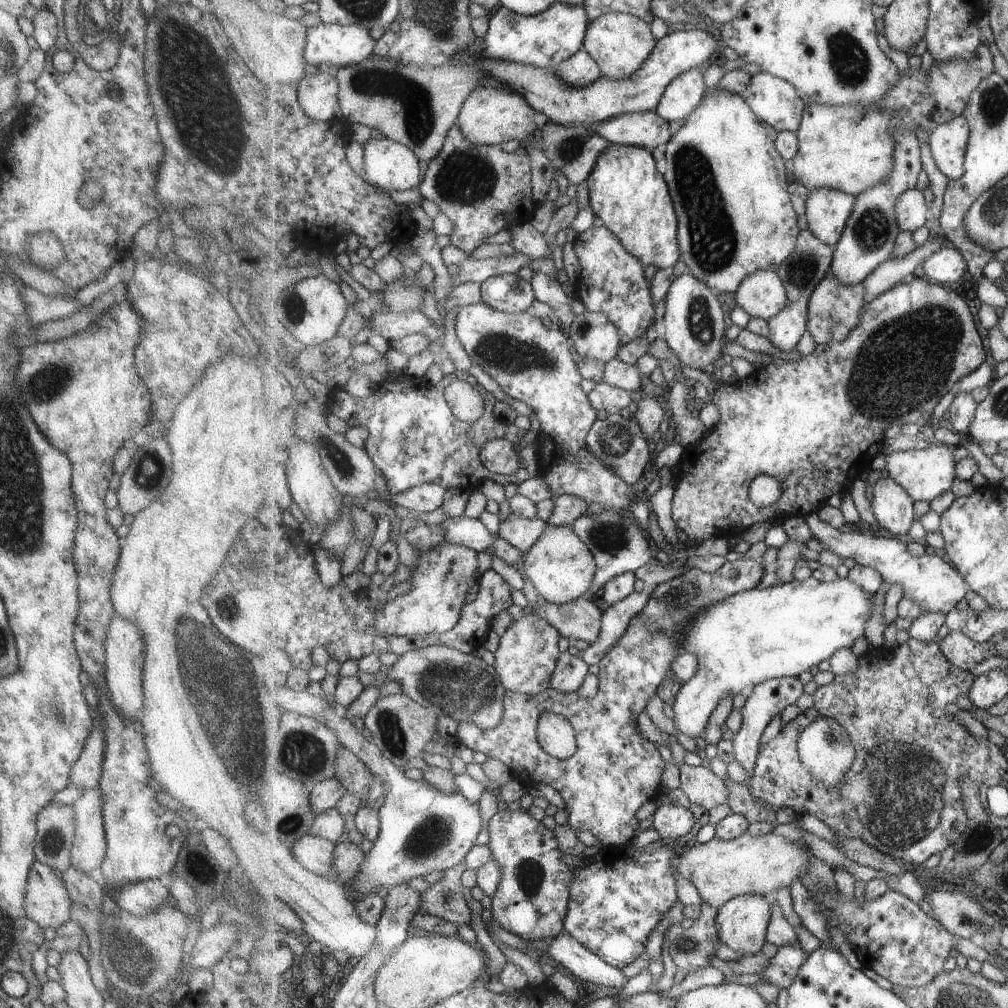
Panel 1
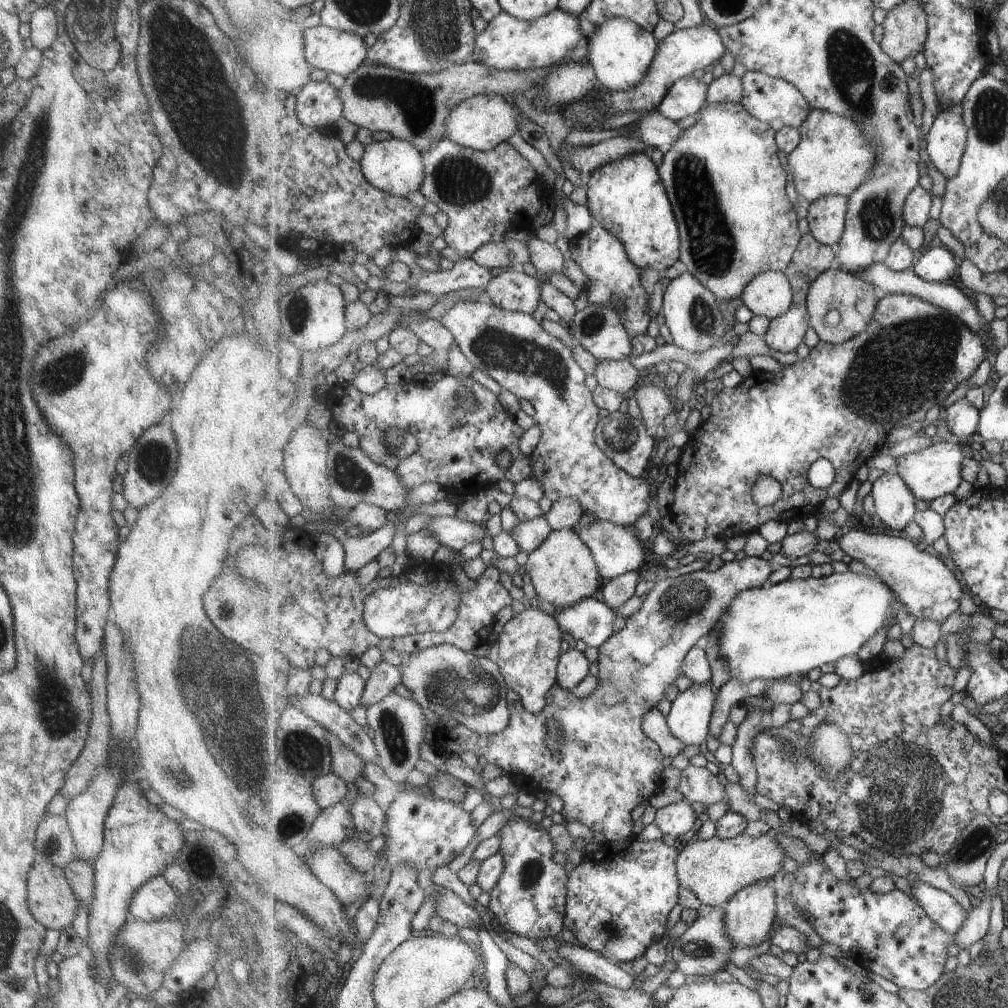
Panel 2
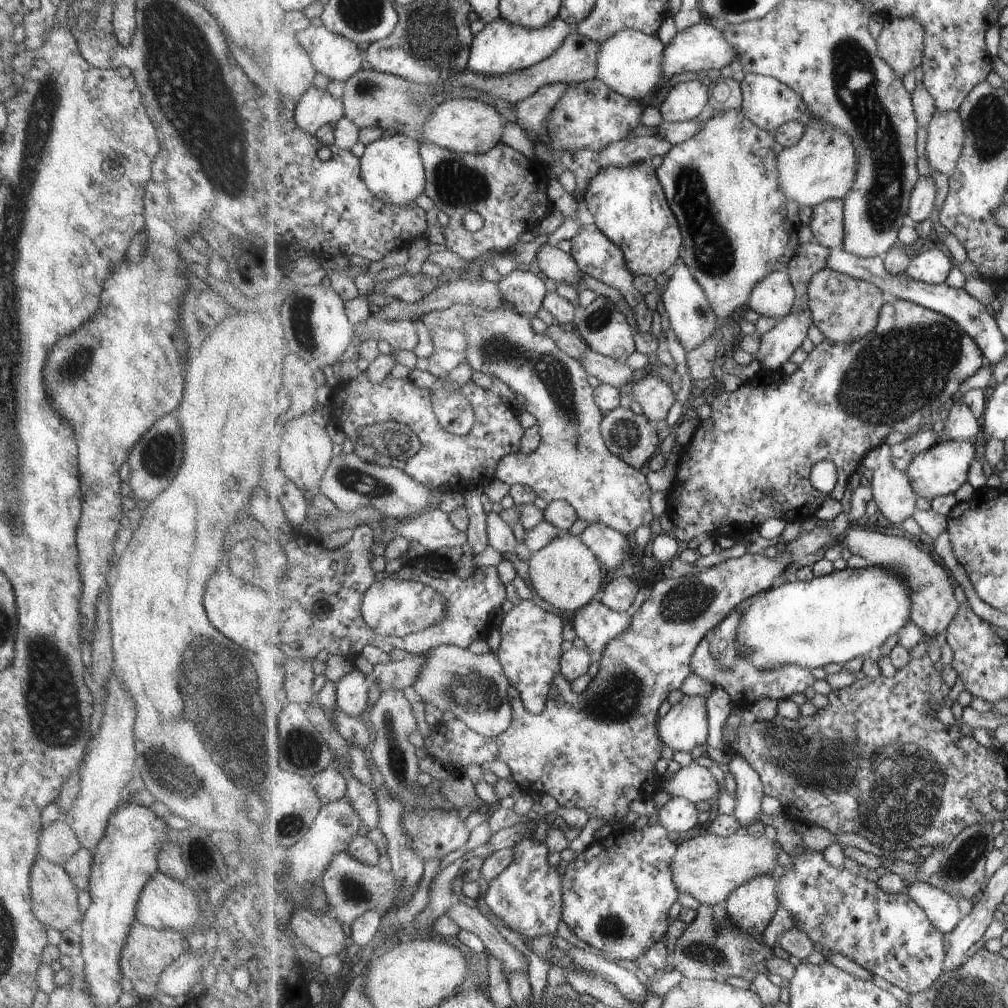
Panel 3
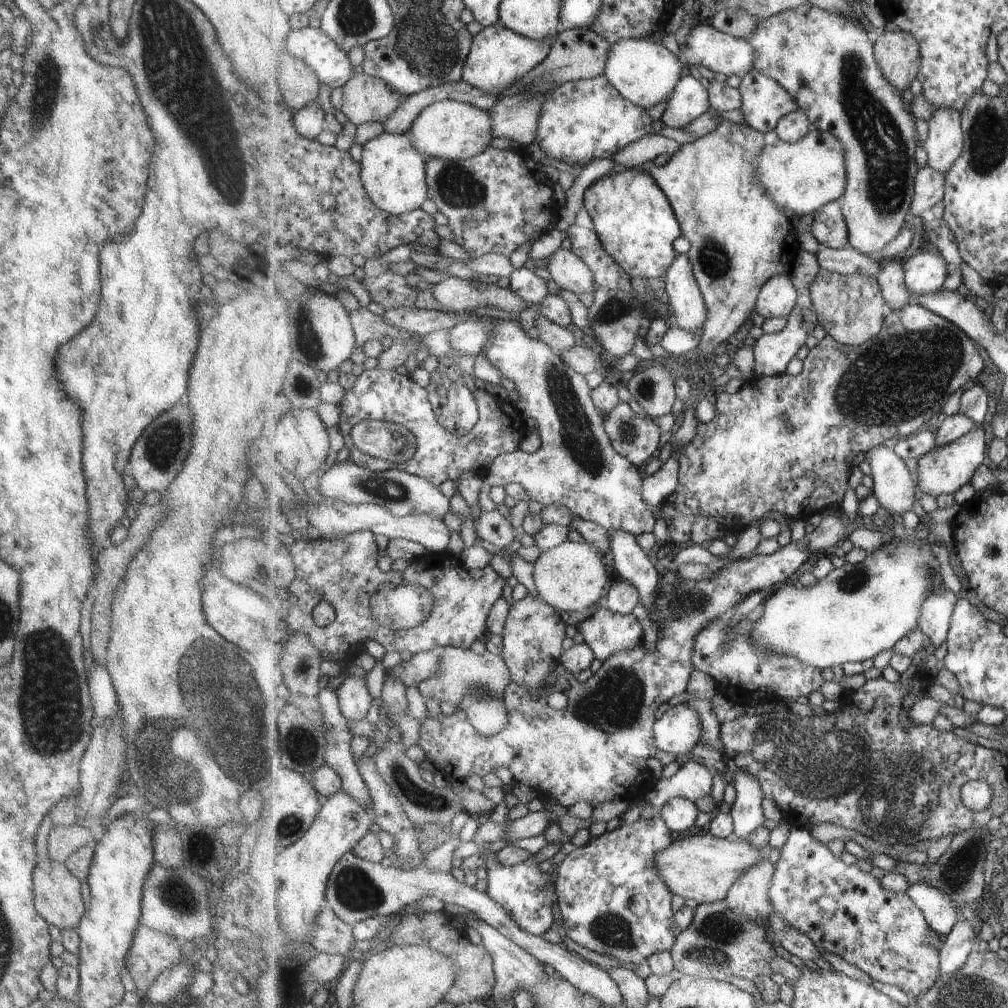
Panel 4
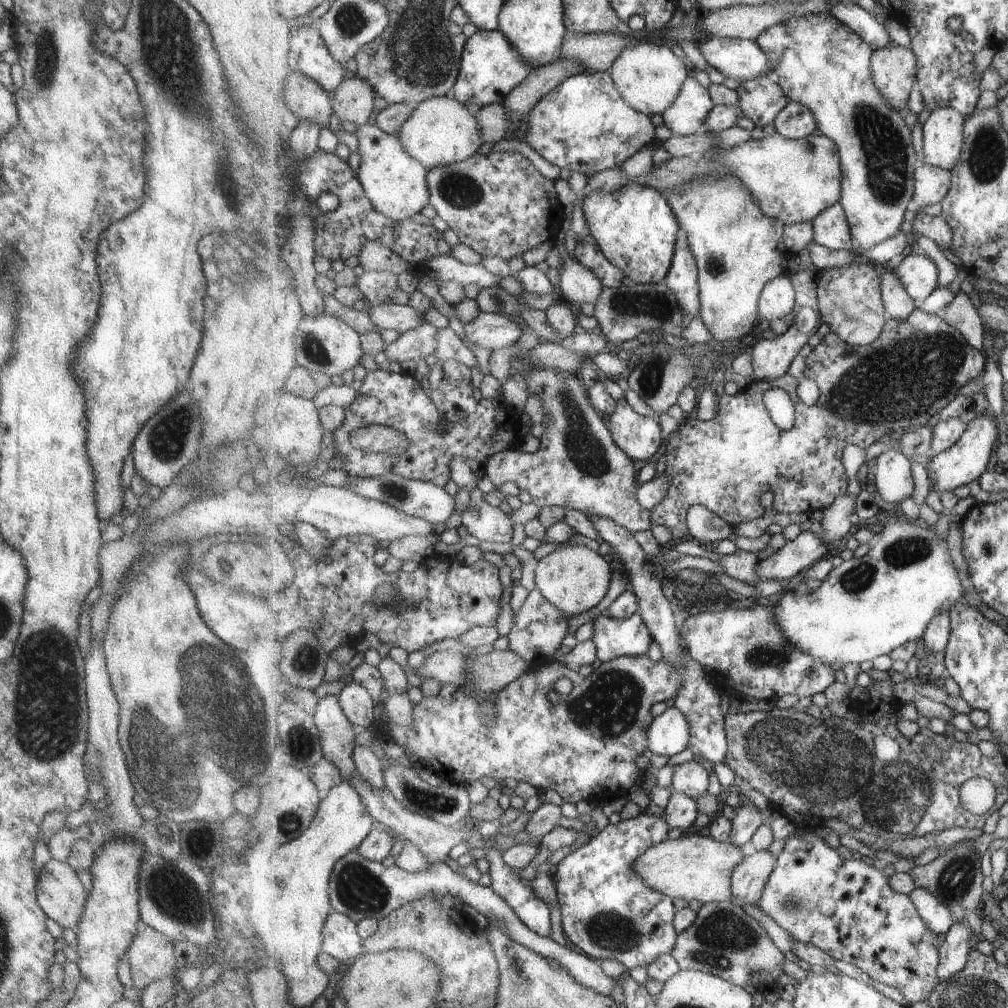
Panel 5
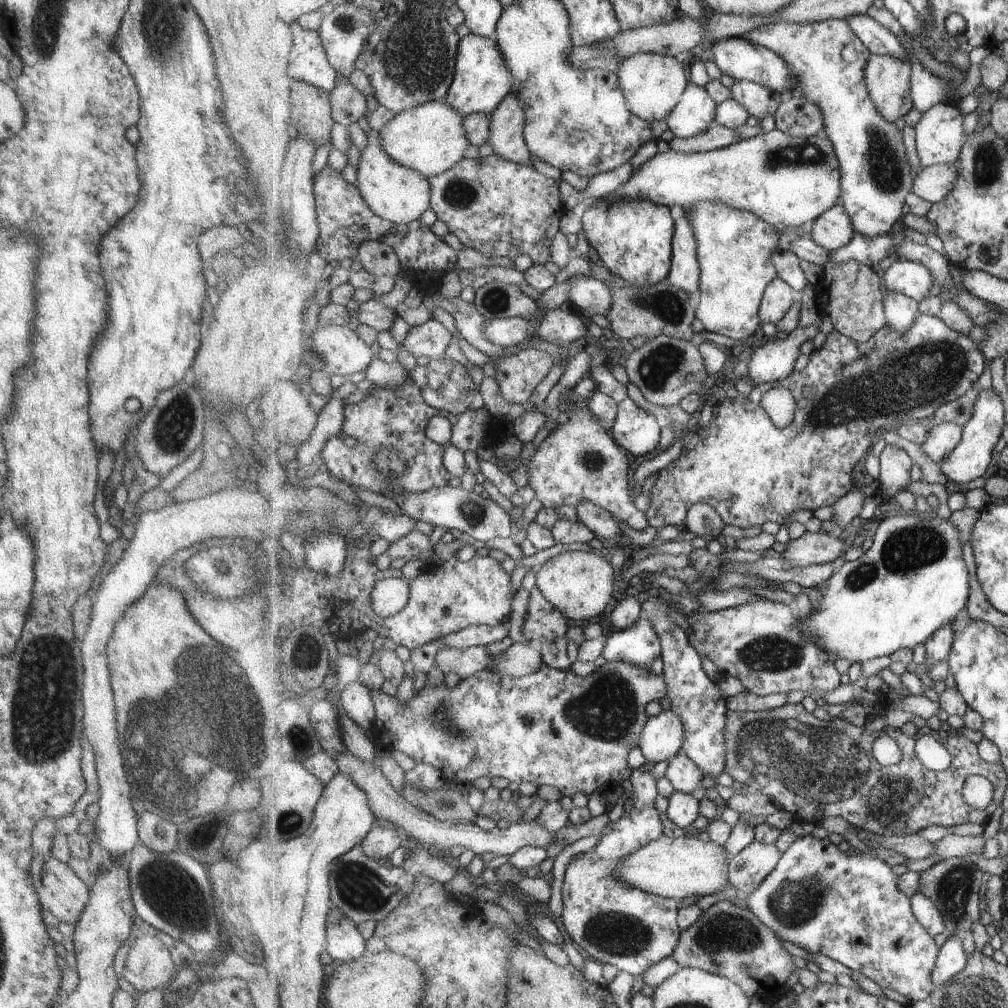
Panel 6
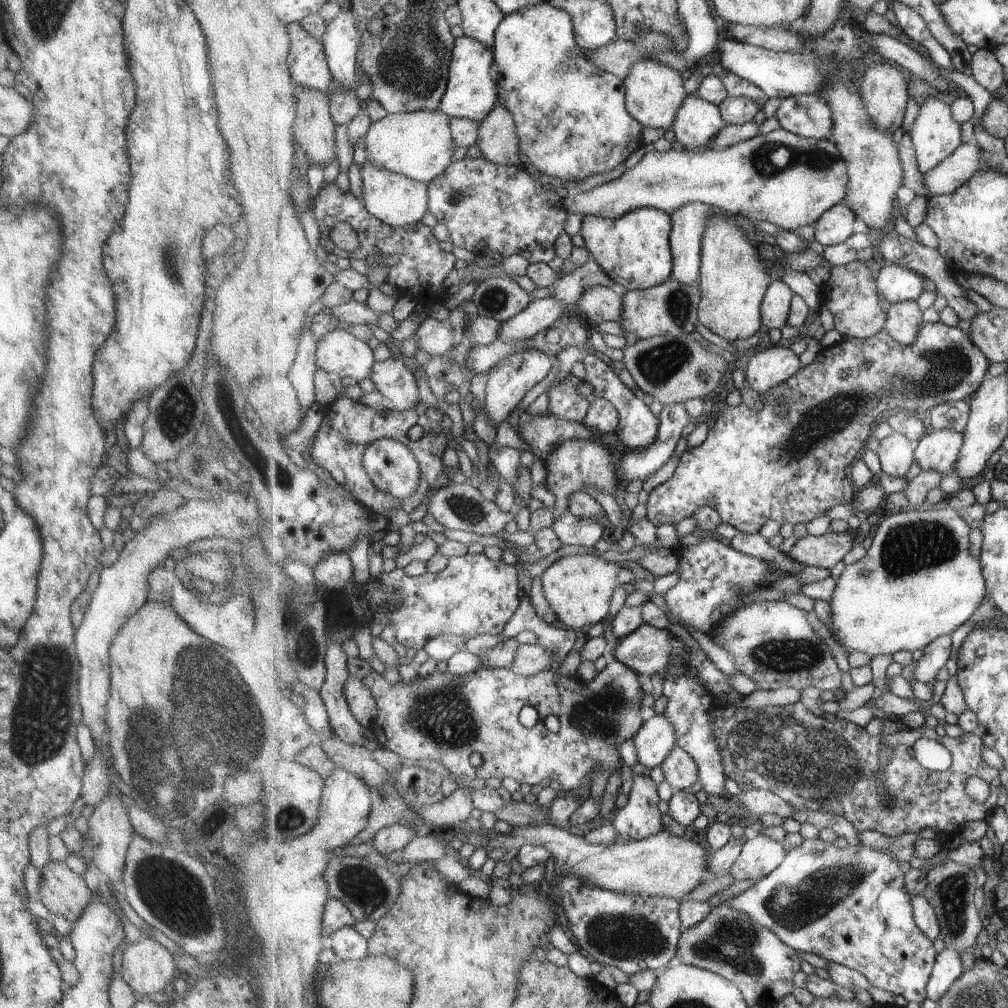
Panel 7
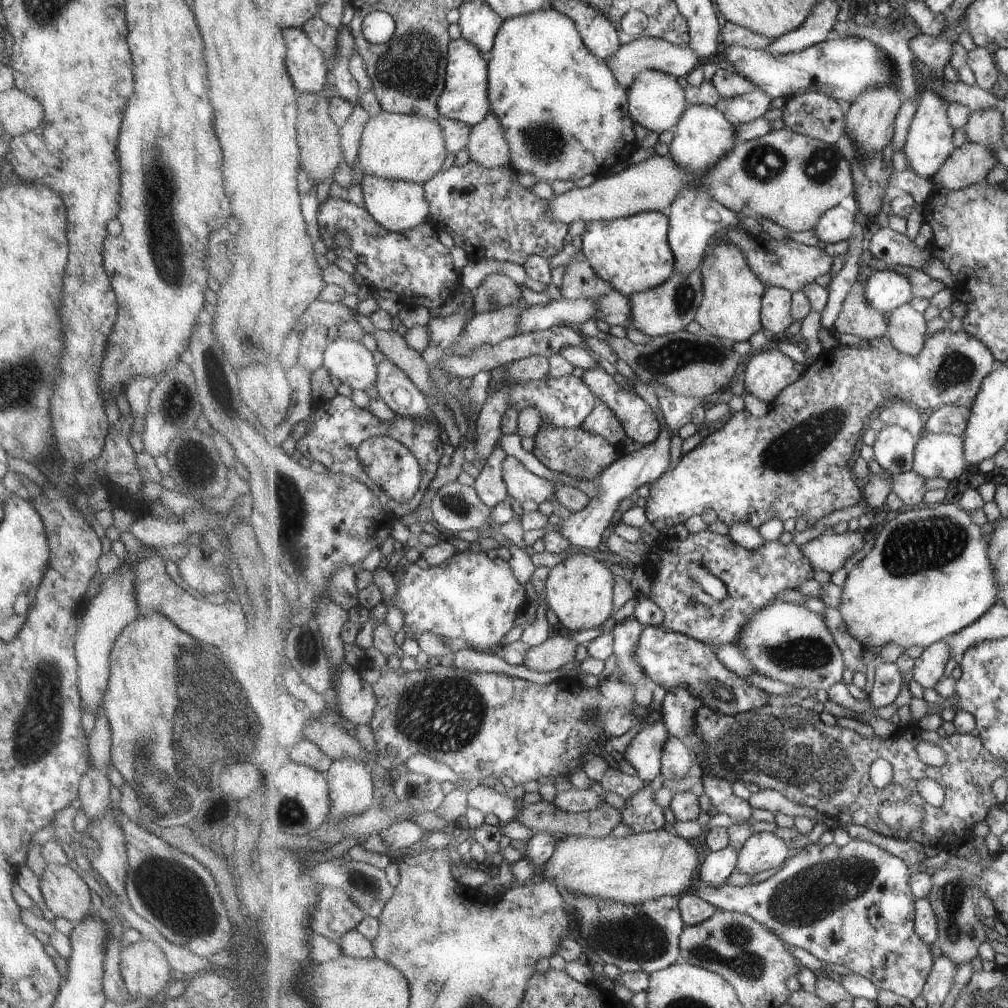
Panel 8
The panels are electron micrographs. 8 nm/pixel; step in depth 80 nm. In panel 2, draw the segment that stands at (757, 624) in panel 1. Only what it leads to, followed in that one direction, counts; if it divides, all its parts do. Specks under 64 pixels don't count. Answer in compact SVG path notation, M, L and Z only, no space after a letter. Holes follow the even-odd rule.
M869 568L866 575L847 571L844 574L833 573L830 577L821 578L789 577L782 583L741 591L725 616L712 628L720 637L715 648L730 669L729 680L733 678L750 683L757 679L769 681L806 675L817 666L829 662L833 664L843 656L857 654L863 644L873 638L879 628L885 626L885 622L893 614L891 602L895 598L898 600L897 594ZM711 681L693 683L690 689L683 691L672 702L671 711L665 717L673 736L685 745L707 741L716 698Z

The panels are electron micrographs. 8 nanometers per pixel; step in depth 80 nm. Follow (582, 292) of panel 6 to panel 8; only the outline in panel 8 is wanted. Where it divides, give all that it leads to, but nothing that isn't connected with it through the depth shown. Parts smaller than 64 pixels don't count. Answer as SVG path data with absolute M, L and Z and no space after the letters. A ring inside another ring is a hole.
M617 289L609 294L594 300L599 308L594 320L602 320L610 324L616 324L624 328L630 328L632 310L630 297L626 297Z

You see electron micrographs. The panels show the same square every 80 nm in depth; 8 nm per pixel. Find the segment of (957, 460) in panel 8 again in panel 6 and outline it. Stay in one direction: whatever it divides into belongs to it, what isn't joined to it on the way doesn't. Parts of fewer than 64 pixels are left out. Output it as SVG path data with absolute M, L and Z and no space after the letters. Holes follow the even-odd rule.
M955 423L935 424L921 448L928 458L940 464L960 445L963 433L964 427Z

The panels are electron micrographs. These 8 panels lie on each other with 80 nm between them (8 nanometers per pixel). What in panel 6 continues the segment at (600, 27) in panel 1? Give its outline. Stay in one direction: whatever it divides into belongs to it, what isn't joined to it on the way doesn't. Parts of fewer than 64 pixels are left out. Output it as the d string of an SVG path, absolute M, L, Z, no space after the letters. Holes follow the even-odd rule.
M655 51L640 52L626 58L616 73L632 111L649 122L663 118L667 120L680 103L689 84L687 64L682 63L675 55L664 55Z

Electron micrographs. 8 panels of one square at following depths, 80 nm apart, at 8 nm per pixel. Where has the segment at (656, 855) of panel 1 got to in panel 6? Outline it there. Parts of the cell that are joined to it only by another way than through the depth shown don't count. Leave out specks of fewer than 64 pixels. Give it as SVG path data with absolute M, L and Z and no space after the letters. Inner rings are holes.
M634 769L630 782L633 784L633 808L625 812L617 822L609 823L602 832L600 841L588 851L576 855L566 866L562 884L562 922L569 936L591 958L602 963L614 965L618 970L625 970L634 978L648 971L649 968L668 959L680 943L682 930L678 924L680 904L675 899L649 894L639 887L618 879L618 868L628 856L636 853L650 842L663 836L664 821L659 818L655 800L659 798L658 779L650 770Z

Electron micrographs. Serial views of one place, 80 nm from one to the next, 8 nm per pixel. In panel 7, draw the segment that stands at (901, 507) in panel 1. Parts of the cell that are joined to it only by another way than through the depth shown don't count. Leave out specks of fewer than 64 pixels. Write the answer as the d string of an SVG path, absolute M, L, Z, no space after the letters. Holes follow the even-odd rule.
M893 431L880 441L877 449L881 471L893 478L905 478L911 464L916 460L915 449L916 444L910 438Z

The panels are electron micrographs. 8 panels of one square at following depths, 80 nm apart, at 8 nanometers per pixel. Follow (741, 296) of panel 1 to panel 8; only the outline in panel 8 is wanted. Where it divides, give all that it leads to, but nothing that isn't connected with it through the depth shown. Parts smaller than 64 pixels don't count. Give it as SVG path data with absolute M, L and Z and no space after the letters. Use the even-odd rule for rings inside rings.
M768 285L762 300L762 325L775 337L782 337L783 332L791 326L792 292L779 285Z

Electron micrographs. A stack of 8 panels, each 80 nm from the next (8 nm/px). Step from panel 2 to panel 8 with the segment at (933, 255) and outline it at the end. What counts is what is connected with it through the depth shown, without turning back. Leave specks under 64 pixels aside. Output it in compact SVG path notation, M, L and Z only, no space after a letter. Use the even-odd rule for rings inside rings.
M889 269L873 271L865 288L874 307L887 316L916 297L913 281L908 276Z

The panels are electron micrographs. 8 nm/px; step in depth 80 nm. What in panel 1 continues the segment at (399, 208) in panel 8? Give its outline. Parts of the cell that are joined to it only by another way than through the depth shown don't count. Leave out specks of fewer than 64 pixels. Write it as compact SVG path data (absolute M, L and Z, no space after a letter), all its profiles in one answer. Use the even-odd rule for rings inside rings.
M387 137L369 138L363 144L365 180L385 192L418 189L425 180L425 168L416 152Z

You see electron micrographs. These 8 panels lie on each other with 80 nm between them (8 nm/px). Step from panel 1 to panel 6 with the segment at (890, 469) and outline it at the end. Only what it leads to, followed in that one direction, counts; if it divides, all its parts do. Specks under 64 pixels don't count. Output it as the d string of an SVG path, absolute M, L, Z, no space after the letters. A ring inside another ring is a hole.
M993 388L979 391L974 409L973 418L963 426L964 433L960 445L943 462L940 462L941 470L948 476L948 480L953 483L963 484L963 482L971 482L979 476L985 476L987 470L989 470L989 464L991 464L993 450L995 450L997 442L1003 436L1005 406L1003 406L1001 398Z

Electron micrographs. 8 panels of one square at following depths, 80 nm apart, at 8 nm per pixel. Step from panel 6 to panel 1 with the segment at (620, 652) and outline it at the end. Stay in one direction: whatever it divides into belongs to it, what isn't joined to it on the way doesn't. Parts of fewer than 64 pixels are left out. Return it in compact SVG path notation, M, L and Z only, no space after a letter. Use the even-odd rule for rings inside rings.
M587 595L562 605L545 601L536 605L533 612L551 623L561 636L573 641L584 640L590 645L598 641L602 633L604 611L601 612Z

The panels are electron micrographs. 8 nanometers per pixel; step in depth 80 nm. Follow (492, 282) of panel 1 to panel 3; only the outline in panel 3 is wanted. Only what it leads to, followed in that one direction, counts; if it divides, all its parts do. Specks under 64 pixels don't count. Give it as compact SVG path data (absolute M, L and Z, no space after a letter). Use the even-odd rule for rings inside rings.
M525 267L502 276L497 284L506 302L518 313L530 317L535 316L544 306L545 297L551 288L548 280L539 278Z

